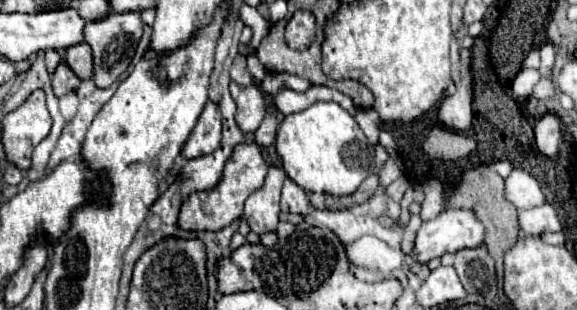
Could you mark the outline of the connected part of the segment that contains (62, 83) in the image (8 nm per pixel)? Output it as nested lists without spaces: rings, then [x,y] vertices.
[[[59,64],[55,74],[53,74],[53,92],[57,98],[69,94],[69,92],[75,92],[79,88],[81,80],[65,66],[65,64]]]

